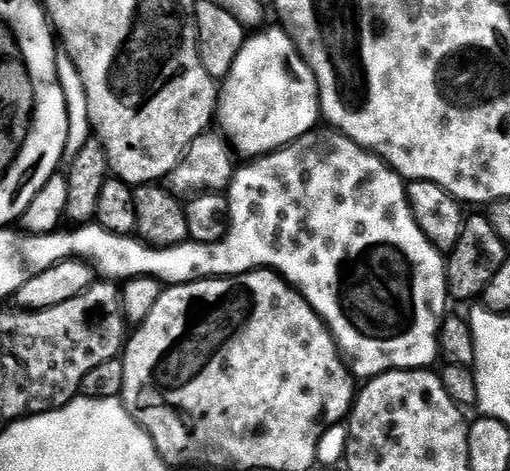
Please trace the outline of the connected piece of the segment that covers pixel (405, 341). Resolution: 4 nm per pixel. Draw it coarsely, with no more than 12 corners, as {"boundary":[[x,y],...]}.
{"boundary":[[328,126],[237,167],[226,231],[95,271],[279,272],[353,377],[431,369],[445,253]]}

